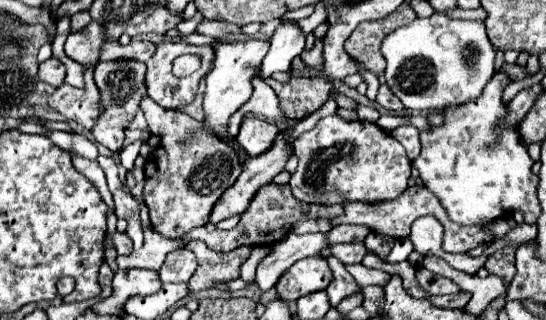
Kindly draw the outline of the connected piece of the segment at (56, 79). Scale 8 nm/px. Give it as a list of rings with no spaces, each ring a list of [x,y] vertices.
[[[50,58],[46,62],[40,64],[40,78],[52,86],[60,86],[64,82],[64,76],[66,76],[66,66],[58,60],[58,58]]]

